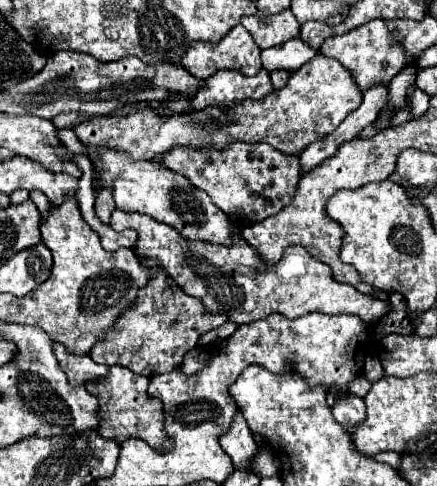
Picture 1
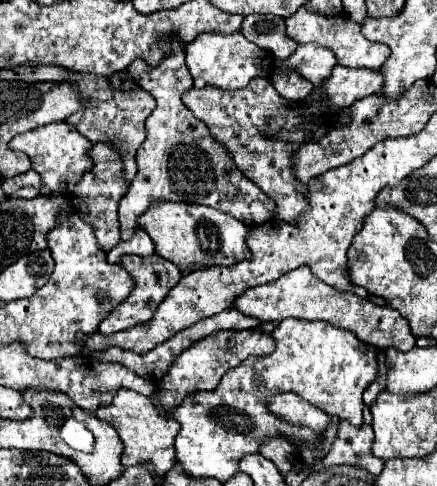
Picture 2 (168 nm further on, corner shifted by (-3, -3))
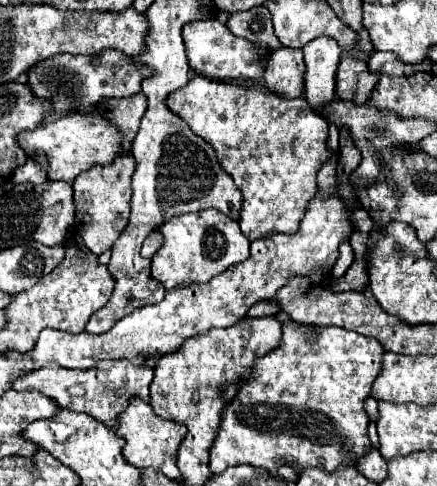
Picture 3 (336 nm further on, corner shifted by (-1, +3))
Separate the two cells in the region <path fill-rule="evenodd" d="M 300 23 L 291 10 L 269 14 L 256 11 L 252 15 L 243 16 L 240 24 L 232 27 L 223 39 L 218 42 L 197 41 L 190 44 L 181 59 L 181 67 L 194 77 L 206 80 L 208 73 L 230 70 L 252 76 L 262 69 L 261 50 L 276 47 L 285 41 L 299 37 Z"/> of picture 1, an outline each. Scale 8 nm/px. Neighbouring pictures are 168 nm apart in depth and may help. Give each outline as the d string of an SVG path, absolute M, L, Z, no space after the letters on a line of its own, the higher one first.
M291 10L276 14L256 11L252 15L243 16L240 24L250 33L261 50L276 47L285 41L299 37L301 29L300 23Z
M242 24L236 25L218 42L197 41L190 44L181 59L181 67L188 70L194 77L206 80L208 73L230 70L252 76L262 69L261 49Z

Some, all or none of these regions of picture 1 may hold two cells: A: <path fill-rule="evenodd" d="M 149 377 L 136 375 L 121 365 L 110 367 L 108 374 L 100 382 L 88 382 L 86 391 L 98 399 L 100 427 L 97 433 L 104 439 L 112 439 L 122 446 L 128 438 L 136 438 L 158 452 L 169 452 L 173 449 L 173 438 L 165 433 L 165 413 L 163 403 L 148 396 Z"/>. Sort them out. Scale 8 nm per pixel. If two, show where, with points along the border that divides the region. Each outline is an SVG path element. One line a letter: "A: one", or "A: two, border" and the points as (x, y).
A: one

